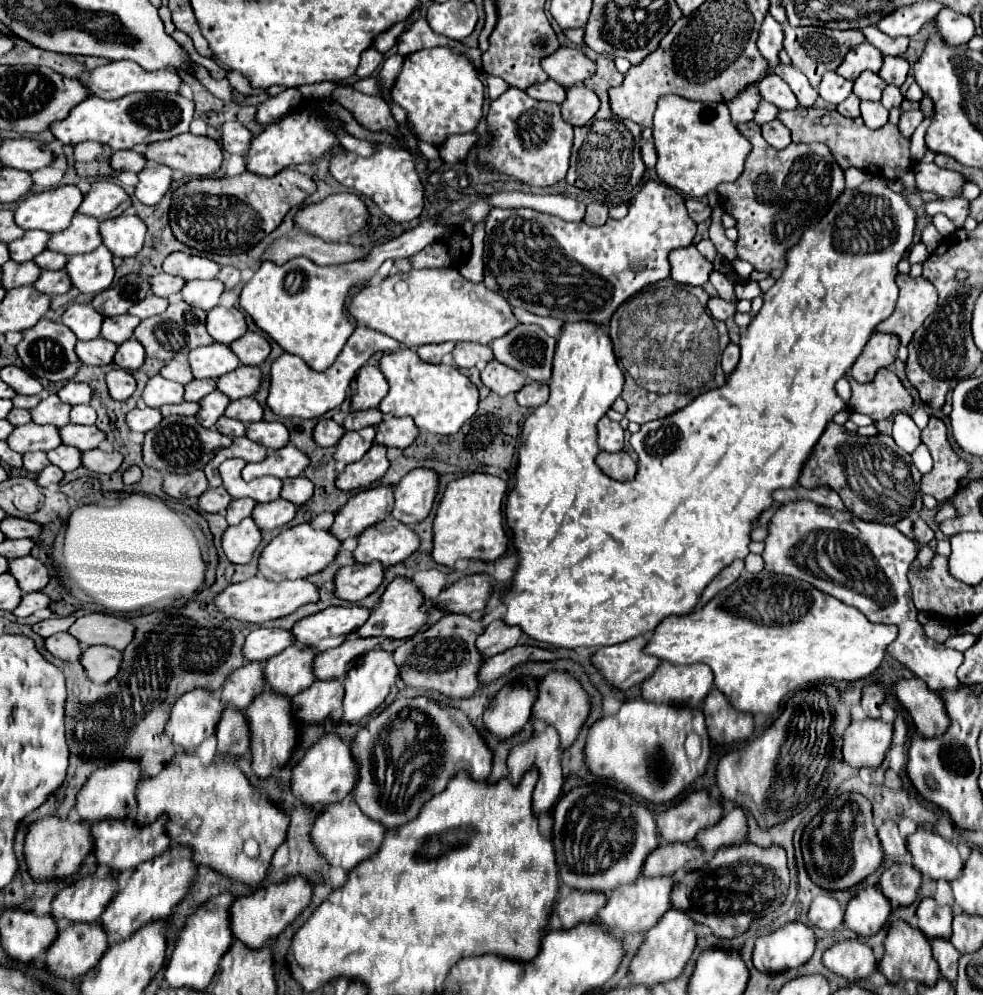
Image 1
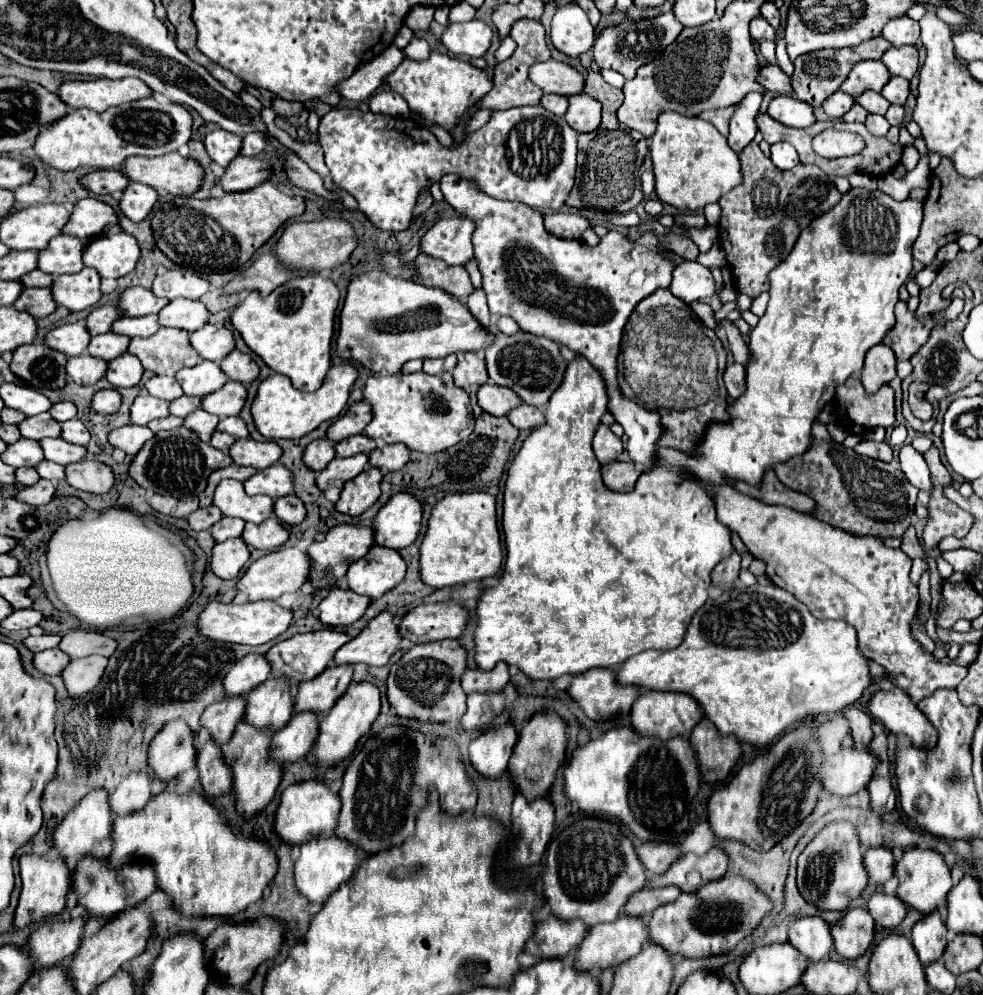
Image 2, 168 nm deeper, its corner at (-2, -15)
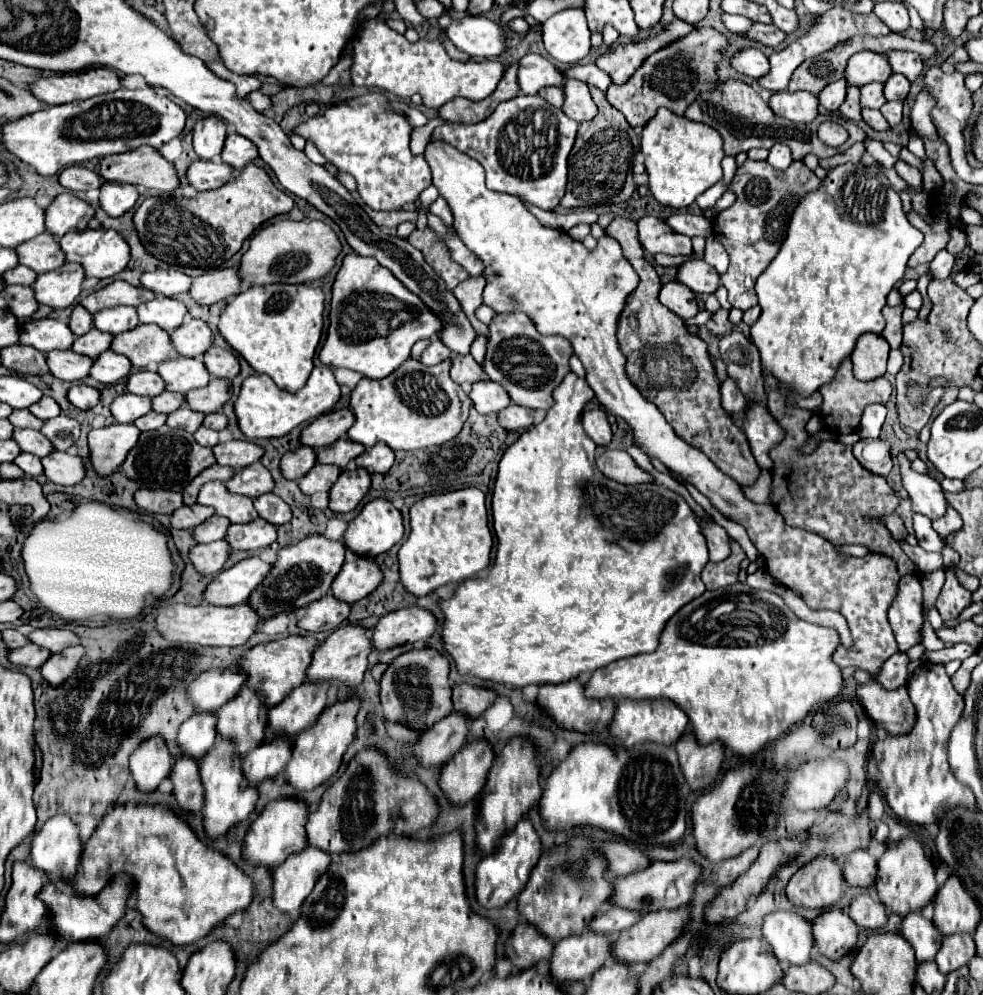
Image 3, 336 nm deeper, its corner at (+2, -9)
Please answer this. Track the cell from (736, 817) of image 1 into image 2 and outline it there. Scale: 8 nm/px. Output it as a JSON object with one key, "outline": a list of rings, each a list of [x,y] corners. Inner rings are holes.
{"outline":[[[720,848],[708,850],[704,856],[684,854],[664,874],[648,878],[646,888],[676,886],[680,892],[696,892],[712,880],[720,880],[728,870],[726,854]]]}

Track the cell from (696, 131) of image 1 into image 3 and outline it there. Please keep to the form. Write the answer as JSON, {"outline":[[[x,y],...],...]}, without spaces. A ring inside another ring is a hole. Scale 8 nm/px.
{"outline":[[[658,108],[656,116],[644,126],[640,148],[646,156],[648,188],[652,196],[670,208],[688,208],[700,194],[722,180],[722,138],[704,122],[694,122],[684,116],[676,116],[666,108]]]}

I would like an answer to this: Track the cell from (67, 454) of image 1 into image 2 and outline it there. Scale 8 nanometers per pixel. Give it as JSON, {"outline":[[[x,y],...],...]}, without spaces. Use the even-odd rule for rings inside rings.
{"outline":[[[42,460],[42,462],[38,462],[38,466],[36,466],[36,472],[40,474],[40,478],[46,478],[46,480],[64,478],[64,476],[62,476],[62,466],[60,466],[60,464],[54,464],[54,462],[48,462],[48,460]]]}

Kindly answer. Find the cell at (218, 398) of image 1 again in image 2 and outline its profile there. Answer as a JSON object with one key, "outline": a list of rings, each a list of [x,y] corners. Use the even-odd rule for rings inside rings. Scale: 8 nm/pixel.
{"outline":[[[202,408],[194,410],[192,414],[188,414],[188,416],[184,418],[184,428],[194,430],[194,432],[200,436],[202,442],[210,442],[210,436],[212,436],[212,432],[216,430],[216,424],[218,424],[218,416],[208,414],[208,412],[204,412]]]}

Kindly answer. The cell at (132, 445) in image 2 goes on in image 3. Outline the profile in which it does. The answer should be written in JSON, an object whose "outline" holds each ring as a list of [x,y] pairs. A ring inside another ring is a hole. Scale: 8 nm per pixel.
{"outline":[[[112,424],[100,430],[90,430],[90,460],[98,474],[108,476],[124,462],[126,454],[136,446],[140,430],[134,424]]]}

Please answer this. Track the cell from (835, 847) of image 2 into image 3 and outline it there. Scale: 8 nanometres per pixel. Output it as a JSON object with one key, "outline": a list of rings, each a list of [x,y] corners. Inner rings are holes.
{"outline":[[[816,856],[806,862],[788,882],[788,900],[796,906],[826,908],[838,904],[844,894],[842,868],[834,856]]]}

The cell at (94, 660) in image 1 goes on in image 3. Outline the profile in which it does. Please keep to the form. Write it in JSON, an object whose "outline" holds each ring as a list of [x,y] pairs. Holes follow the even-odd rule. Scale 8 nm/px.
{"outline":[[[72,646],[62,650],[60,654],[54,654],[48,658],[48,662],[40,668],[42,676],[52,684],[52,686],[60,686],[62,682],[66,682],[74,670],[78,668],[78,662],[82,660],[82,654],[86,650],[82,650],[82,646]]]}

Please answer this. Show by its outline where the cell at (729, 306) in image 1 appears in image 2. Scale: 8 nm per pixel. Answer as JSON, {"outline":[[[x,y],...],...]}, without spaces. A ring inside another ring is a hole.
{"outline":[[[692,302],[690,304],[690,308],[692,308],[692,312],[702,320],[702,324],[706,326],[706,328],[716,328],[716,320],[714,320],[714,310],[708,306],[708,304],[704,304],[704,302]]]}

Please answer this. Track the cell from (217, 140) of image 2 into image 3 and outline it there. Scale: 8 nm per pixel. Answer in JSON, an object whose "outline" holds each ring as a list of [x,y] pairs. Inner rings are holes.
{"outline":[[[210,116],[194,126],[192,136],[194,136],[194,152],[204,160],[212,160],[218,154],[222,154],[222,146],[226,140],[226,126],[220,118]]]}

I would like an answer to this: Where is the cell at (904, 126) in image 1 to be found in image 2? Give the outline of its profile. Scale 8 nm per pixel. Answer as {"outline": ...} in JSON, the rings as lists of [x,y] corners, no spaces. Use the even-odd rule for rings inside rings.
{"outline":[[[906,146],[904,152],[902,152],[902,166],[910,172],[918,164],[918,160],[920,160],[920,156],[918,156],[916,148],[914,146]]]}

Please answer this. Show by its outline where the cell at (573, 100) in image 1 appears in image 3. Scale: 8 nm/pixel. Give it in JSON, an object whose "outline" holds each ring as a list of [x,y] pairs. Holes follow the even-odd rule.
{"outline":[[[566,80],[564,84],[564,114],[576,122],[586,122],[586,120],[592,120],[596,116],[596,106],[594,106],[594,100],[588,92],[588,86],[580,80]]]}

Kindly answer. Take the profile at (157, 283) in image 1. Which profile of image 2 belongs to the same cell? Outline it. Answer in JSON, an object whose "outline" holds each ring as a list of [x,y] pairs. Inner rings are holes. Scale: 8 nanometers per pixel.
{"outline":[[[130,286],[120,294],[118,308],[122,308],[124,316],[146,316],[146,314],[158,314],[168,300],[162,300],[152,294],[152,290],[146,290],[142,286]]]}

